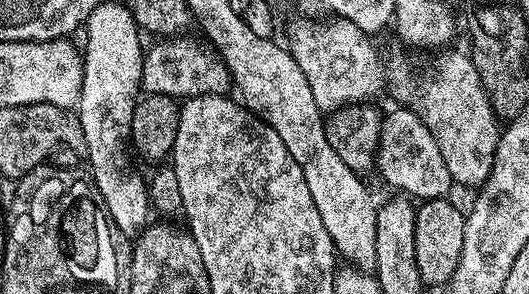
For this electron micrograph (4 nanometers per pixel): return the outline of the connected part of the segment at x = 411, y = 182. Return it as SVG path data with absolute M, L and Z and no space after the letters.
M395 108L391 115L388 113L383 119L383 127L379 133L377 174L380 174L389 185L396 186L399 189L396 191L415 200L441 198L450 195L452 193L450 190L453 190L449 168L445 168L445 160L441 160L441 148L437 148L437 140L433 140L426 124L412 110L406 108Z

